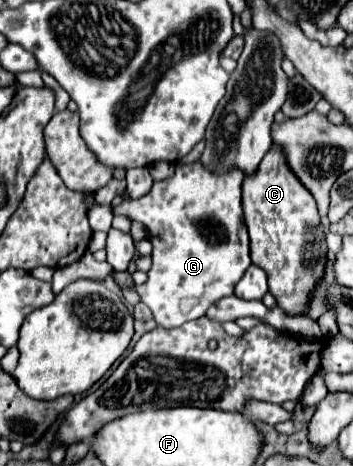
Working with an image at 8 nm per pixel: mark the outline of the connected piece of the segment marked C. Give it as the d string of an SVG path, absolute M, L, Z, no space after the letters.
M271 145L271 151L259 163L255 175L243 181L245 225L251 237L251 259L267 273L269 293L287 315L305 315L315 285L325 275L327 243L313 195L295 179L287 167L283 151Z

